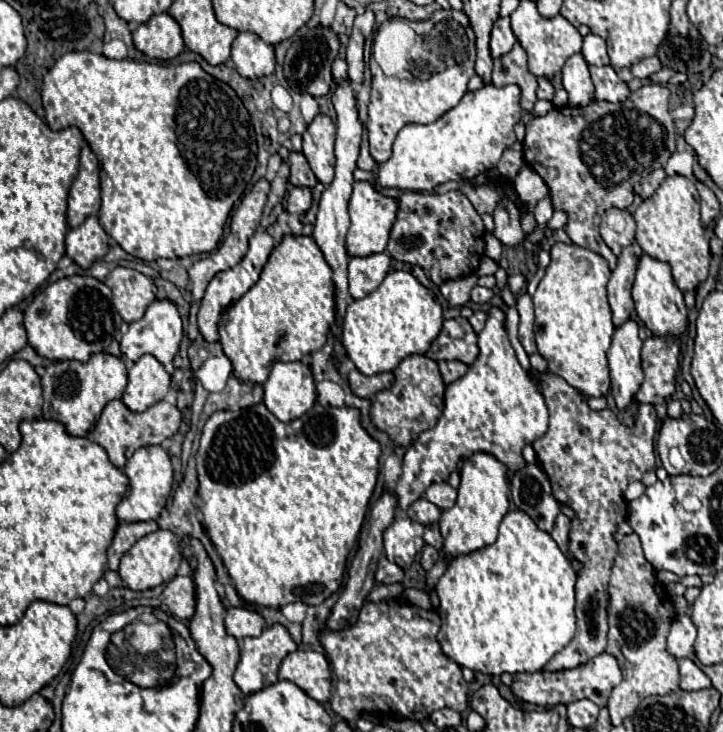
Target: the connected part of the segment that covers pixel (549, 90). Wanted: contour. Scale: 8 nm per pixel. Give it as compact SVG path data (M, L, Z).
M542 76L537 78L537 81L538 81L537 98L552 101L555 94L555 88L551 84L550 80L545 76Z

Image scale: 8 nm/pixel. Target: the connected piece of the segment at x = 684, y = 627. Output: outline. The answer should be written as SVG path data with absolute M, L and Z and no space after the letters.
M688 614L676 616L668 634L668 652L676 658L694 658L696 626Z

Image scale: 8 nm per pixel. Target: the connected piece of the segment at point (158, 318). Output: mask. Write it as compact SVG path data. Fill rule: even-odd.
M156 300L148 306L146 314L132 322L128 332L122 336L120 340L120 350L124 352L126 358L130 358L132 362L136 362L140 356L144 354L152 354L156 356L162 364L168 364L172 362L172 358L176 356L178 348L180 348L180 340L182 340L182 320L180 320L180 314L178 314L178 308L172 300Z

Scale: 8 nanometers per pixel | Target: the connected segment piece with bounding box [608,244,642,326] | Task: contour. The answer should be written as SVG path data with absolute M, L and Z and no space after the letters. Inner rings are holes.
M638 244L624 248L618 258L618 268L610 276L608 302L612 308L614 326L622 326L626 320L630 320L634 312L634 300L630 296L630 290L634 284L634 272L636 272L636 262L640 254L642 254L642 248Z

